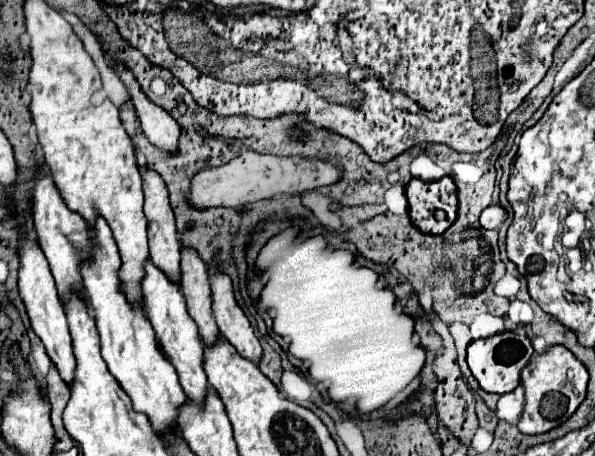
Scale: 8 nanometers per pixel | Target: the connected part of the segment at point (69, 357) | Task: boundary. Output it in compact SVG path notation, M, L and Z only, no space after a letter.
M21 236L21 250L19 250L19 254L21 254L19 294L21 294L21 298L23 298L25 306L27 306L31 328L39 336L39 340L43 342L43 348L45 348L49 360L57 366L61 378L69 384L69 382L73 382L73 370L75 370L77 362L73 358L73 348L71 348L73 344L71 344L71 338L69 338L69 326L65 322L65 312L63 312L63 306L59 302L55 280L51 276L47 258L41 252L41 248L35 242L31 242L27 236Z

